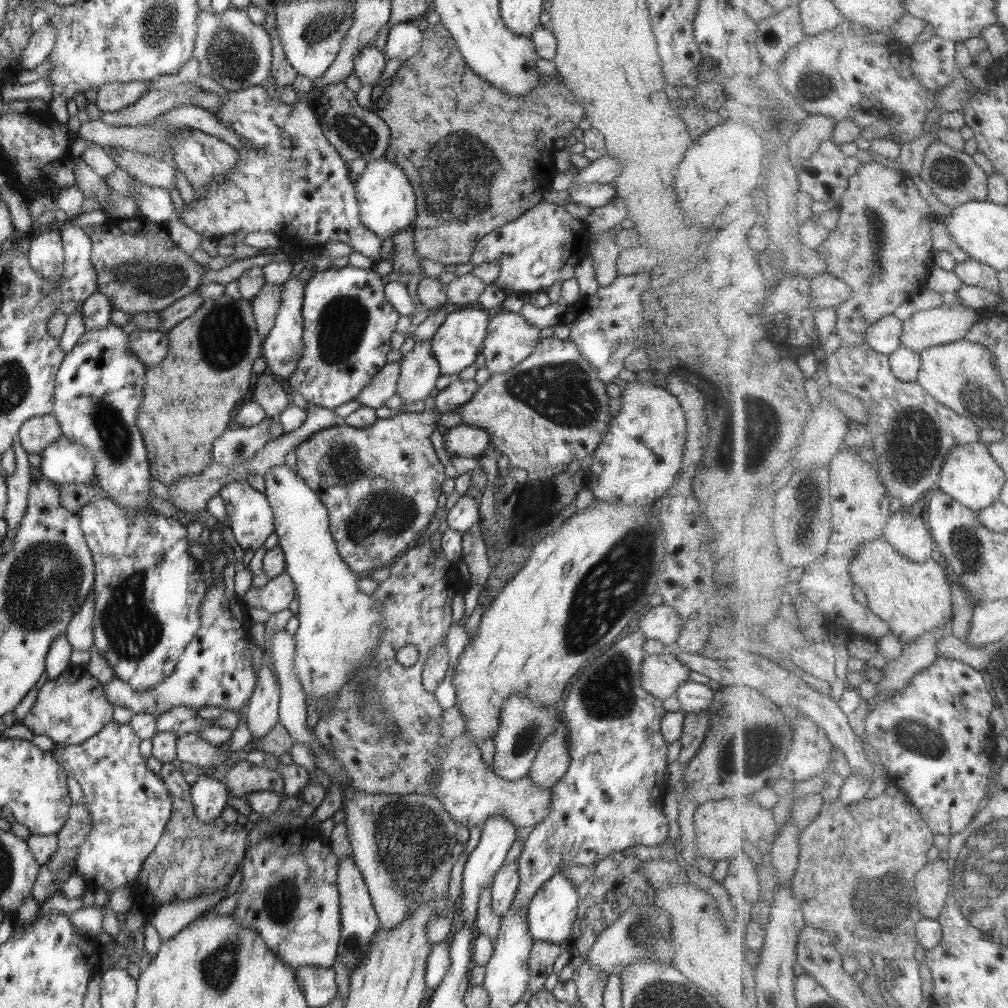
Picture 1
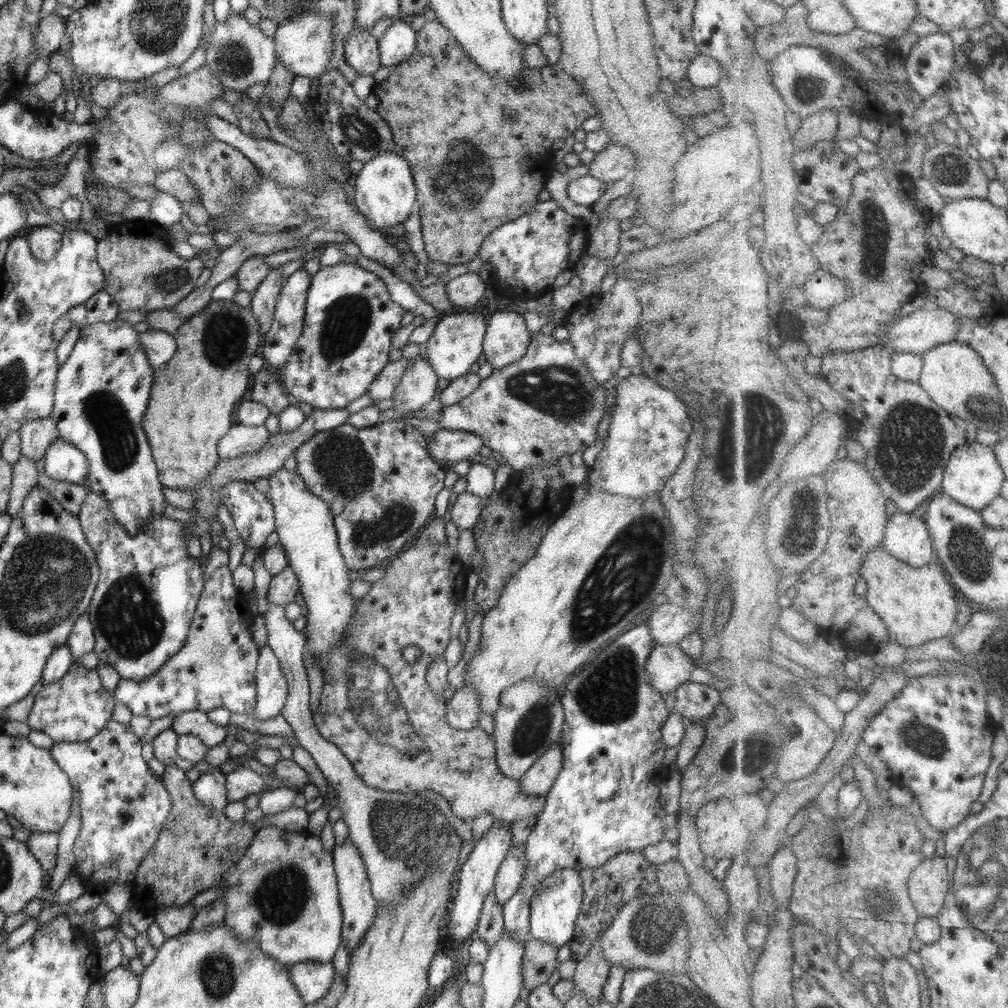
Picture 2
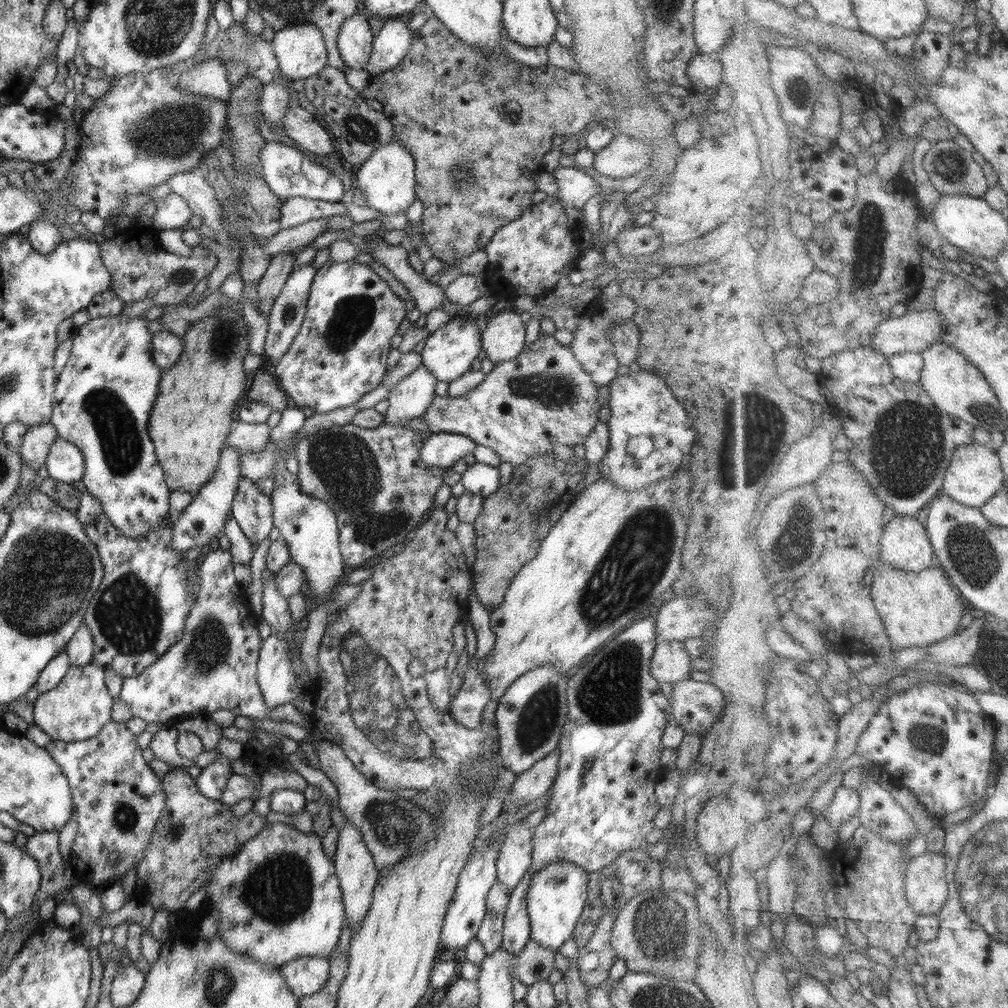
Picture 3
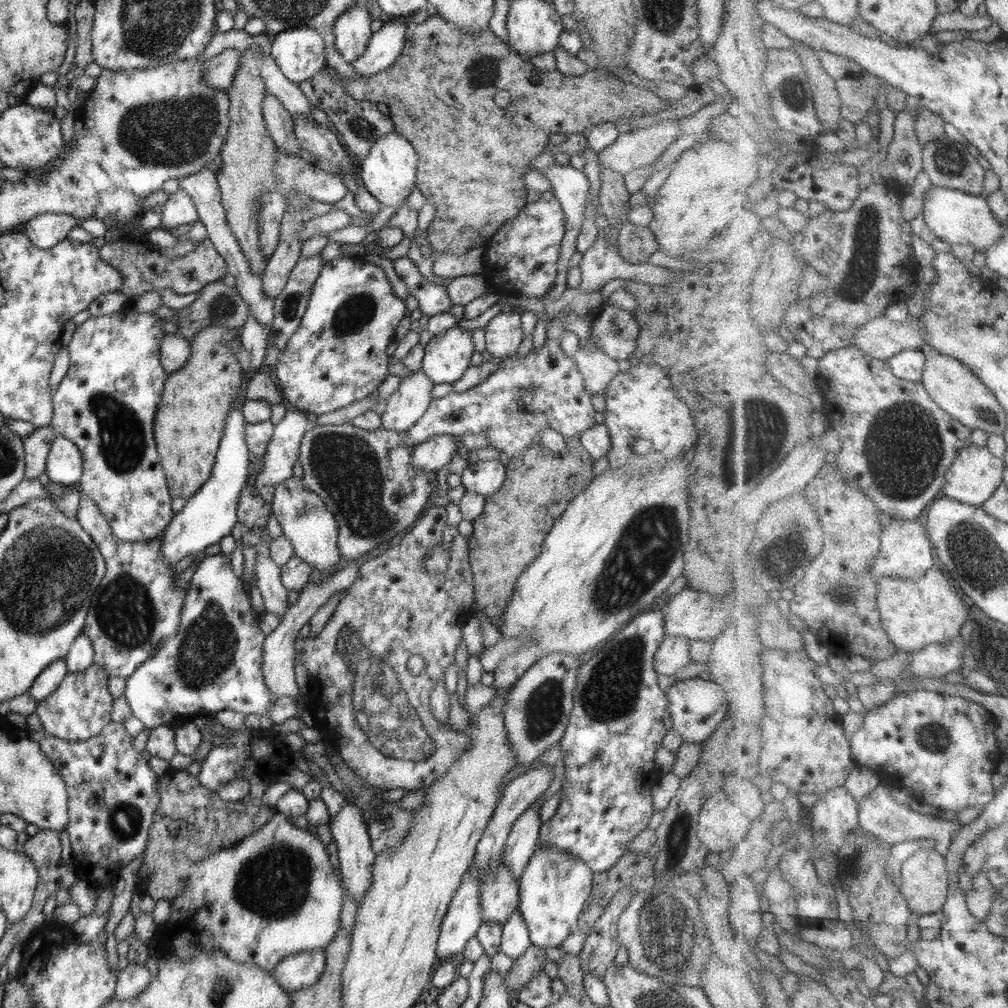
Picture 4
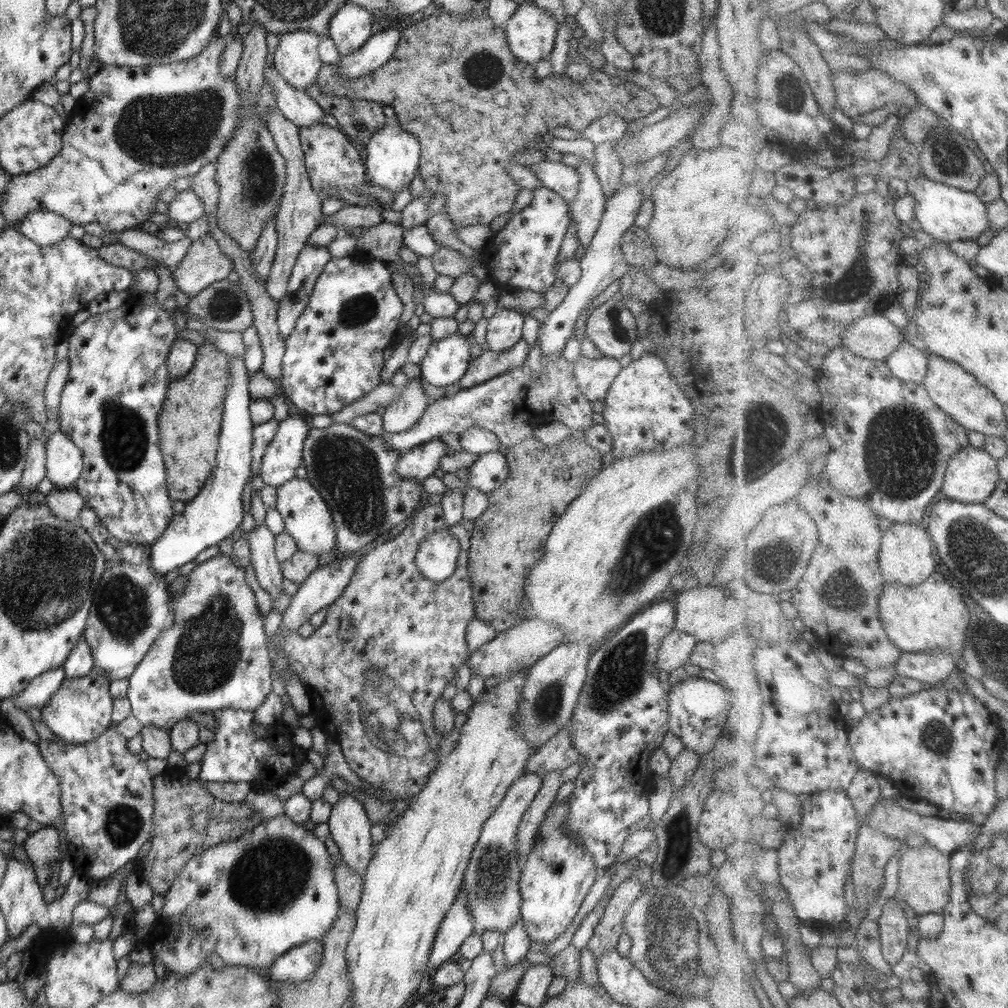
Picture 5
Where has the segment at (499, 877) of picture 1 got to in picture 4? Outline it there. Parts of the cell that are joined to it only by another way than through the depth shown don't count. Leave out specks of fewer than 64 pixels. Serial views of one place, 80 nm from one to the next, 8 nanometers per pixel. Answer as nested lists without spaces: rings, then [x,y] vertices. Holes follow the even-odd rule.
[[[543,802],[532,803],[529,809],[516,819],[501,854],[501,862],[511,870],[513,880],[515,878],[518,882],[537,849],[539,828],[543,823],[538,811]]]

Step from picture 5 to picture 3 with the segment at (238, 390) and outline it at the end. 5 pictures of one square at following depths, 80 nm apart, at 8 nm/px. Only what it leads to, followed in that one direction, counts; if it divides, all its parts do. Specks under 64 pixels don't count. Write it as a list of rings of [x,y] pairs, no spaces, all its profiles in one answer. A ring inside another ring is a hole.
[[[226,444],[222,446],[218,469],[214,477],[194,496],[192,502],[178,516],[178,520],[174,524],[170,523],[173,534],[172,546],[175,551],[183,554],[190,548],[203,547],[204,544],[215,542],[222,534],[226,520],[232,516],[232,501],[238,492],[238,484],[242,480],[240,458],[242,455],[236,449]]]

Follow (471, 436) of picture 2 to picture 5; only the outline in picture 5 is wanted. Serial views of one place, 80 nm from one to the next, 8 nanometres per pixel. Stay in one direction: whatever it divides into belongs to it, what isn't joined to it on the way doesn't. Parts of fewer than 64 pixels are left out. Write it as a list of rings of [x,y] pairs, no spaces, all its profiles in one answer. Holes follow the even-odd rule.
[[[440,438],[425,442],[421,446],[412,448],[400,454],[396,463],[396,472],[400,478],[423,482],[427,477],[433,476],[438,470],[438,463],[447,456],[446,443]]]

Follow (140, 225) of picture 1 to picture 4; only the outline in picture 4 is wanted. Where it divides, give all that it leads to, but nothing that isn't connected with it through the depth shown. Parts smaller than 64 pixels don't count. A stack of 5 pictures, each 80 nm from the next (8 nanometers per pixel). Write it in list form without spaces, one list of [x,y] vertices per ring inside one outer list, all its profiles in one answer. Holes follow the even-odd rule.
[[[123,233],[117,241],[105,243],[99,250],[99,256],[122,273],[123,283],[119,291],[128,298],[137,298],[149,290],[162,292],[165,288],[182,295],[190,294],[202,290],[210,282],[220,280],[227,273],[225,259],[214,249],[210,239],[192,244],[190,252],[184,256],[164,258],[162,254],[152,252],[146,243],[131,241]]]

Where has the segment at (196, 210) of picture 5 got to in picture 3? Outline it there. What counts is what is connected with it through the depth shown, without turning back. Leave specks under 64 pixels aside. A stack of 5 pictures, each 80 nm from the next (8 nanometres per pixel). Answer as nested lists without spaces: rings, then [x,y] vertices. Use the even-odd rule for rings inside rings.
[[[169,193],[159,198],[156,203],[156,212],[151,216],[152,227],[157,230],[172,230],[172,228],[186,228],[193,215],[189,204],[177,194]]]

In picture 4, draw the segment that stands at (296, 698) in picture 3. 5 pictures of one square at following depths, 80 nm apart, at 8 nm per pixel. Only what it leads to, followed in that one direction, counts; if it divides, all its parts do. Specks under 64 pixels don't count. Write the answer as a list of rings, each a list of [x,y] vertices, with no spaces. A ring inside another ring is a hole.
[[[354,559],[351,563],[342,570],[336,571],[334,574],[323,575],[321,580],[316,584],[314,582],[306,584],[304,589],[300,590],[300,596],[294,605],[289,605],[286,614],[283,616],[279,625],[274,631],[265,636],[263,642],[263,657],[262,666],[264,682],[268,690],[273,694],[273,700],[276,701],[281,696],[290,696],[290,698],[299,698],[300,688],[294,680],[295,667],[295,642],[300,637],[299,632],[302,626],[317,613],[317,610],[334,594],[344,592],[352,584],[356,582],[359,575],[360,565],[363,559]]]

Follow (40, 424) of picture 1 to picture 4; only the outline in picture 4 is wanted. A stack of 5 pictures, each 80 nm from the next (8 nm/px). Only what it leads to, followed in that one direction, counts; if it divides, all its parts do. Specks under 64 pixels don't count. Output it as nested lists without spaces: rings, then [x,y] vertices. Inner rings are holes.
[[[52,425],[34,429],[27,437],[23,437],[25,452],[25,478],[37,480],[46,472],[46,462],[50,444],[57,435]]]

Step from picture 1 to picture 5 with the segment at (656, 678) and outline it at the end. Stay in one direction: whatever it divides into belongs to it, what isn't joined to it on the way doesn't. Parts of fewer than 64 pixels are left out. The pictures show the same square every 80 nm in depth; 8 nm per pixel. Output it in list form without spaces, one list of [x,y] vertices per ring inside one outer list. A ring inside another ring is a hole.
[[[673,630],[663,637],[657,650],[656,666],[659,671],[672,672],[680,666],[687,666],[692,650],[696,646],[696,637],[685,632]]]

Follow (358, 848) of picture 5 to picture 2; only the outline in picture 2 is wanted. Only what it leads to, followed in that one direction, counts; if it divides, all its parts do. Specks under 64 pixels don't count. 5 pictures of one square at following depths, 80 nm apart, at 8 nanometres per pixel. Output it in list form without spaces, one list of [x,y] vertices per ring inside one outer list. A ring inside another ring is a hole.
[[[349,837],[346,843],[343,843],[340,847],[333,848],[333,859],[337,876],[339,905],[343,914],[342,942],[344,942],[344,947],[350,951],[356,949],[362,943],[364,935],[372,926],[379,903],[372,896],[370,881],[368,880],[362,857]]]

